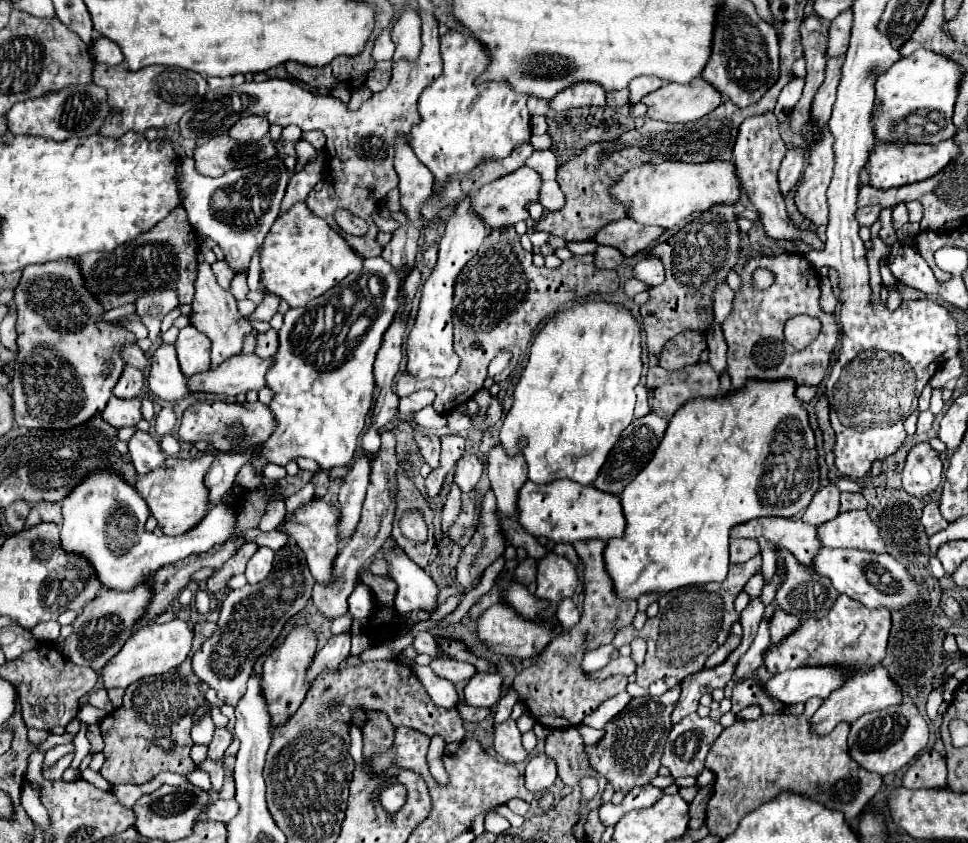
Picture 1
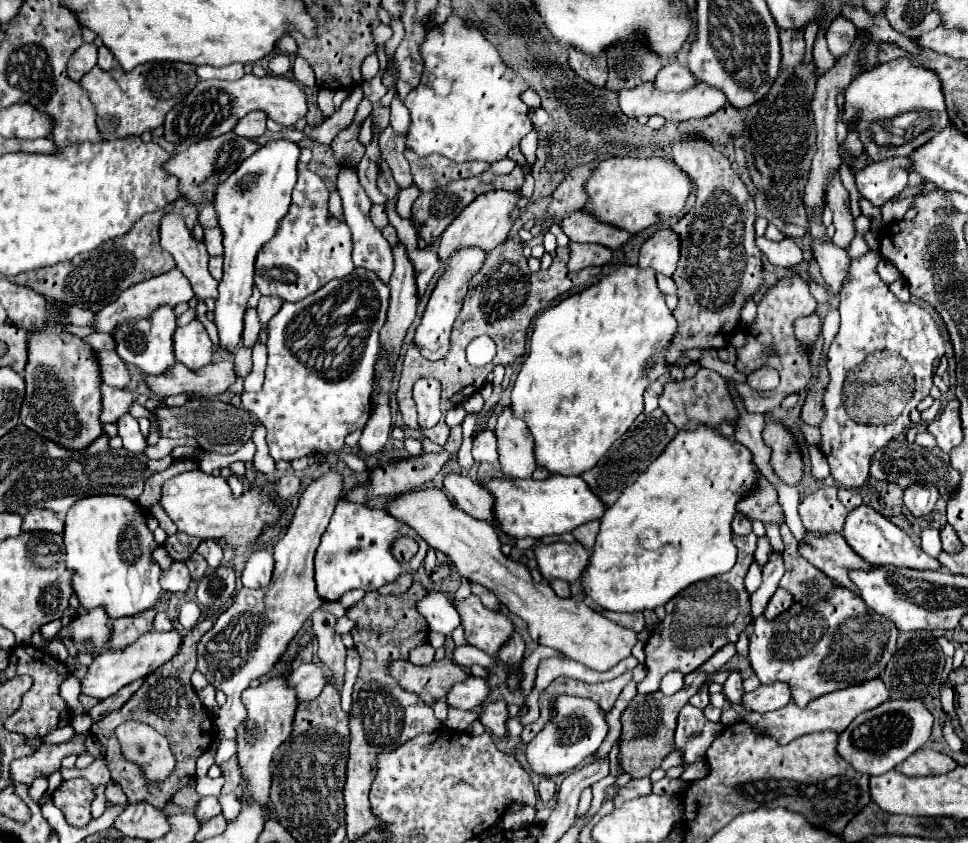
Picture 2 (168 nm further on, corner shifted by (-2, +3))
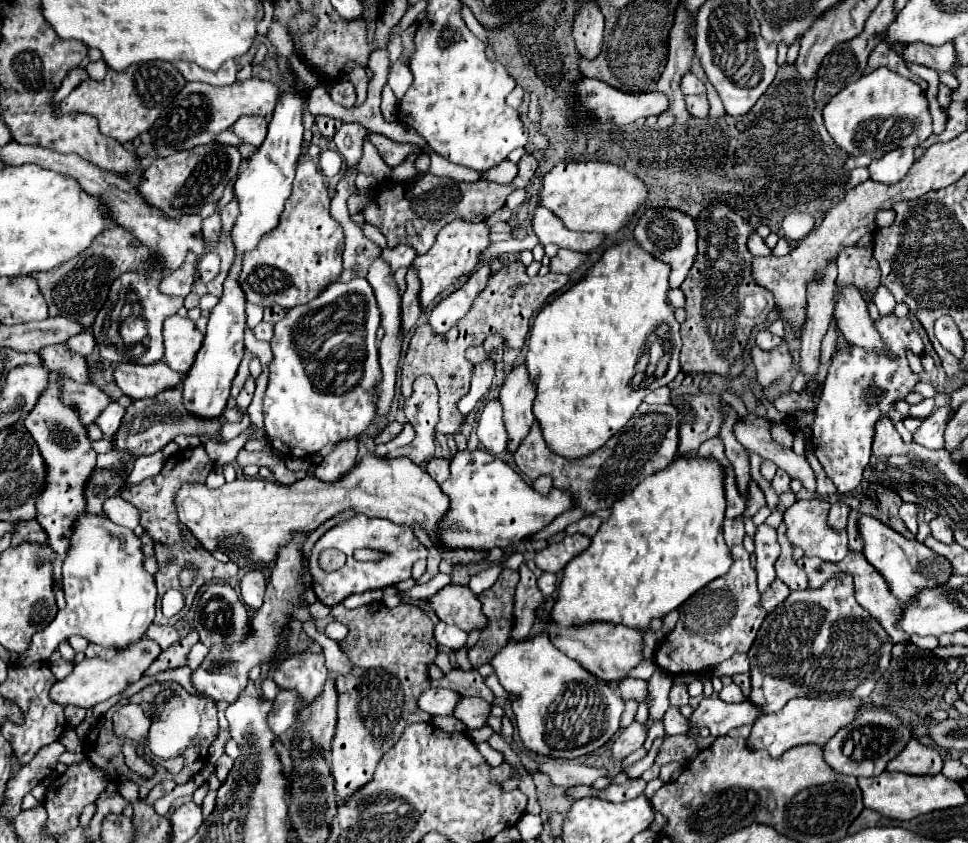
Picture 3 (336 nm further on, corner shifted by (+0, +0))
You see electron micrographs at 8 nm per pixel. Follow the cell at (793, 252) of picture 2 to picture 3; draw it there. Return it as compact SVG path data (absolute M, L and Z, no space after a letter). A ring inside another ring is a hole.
M756 231L750 233L750 239L748 239L746 245L748 245L748 251L750 251L752 255L772 255L772 251L766 247L764 239L762 239Z

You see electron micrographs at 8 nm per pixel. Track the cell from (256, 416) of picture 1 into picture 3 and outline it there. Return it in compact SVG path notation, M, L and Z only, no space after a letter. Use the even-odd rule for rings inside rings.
M170 389L170 391L162 391L162 395L156 395L154 399L132 401L132 405L126 409L120 429L112 437L112 449L126 451L134 459L138 459L142 455L152 455L152 453L160 451L166 443L170 443L180 433L182 435L198 435L198 437L200 435L216 437L220 425L222 425L222 419L204 421L204 419L198 419L198 417L186 413L186 409L180 401L180 389Z

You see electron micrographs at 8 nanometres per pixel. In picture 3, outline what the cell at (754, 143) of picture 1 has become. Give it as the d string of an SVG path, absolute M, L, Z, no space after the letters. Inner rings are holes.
M844 287L842 295L836 295L834 315L838 319L840 333L848 343L864 347L866 351L884 353L886 347L882 343L882 337L878 335L874 321L868 315L868 307L864 305L864 299L856 287Z

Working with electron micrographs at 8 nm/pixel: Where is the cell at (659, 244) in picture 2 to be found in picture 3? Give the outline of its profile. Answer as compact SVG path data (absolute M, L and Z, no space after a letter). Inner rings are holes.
M650 207L640 215L640 219L634 227L634 239L646 251L650 251L654 257L658 257L660 261L664 261L672 267L672 273L670 273L672 287L680 287L684 283L684 279L698 255L698 231L696 231L696 221L690 215L686 215L678 209L670 209L670 207L658 207L658 209Z

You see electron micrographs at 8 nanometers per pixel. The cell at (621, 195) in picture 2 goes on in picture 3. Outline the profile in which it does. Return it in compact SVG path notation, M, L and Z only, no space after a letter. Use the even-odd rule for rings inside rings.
M558 163L542 179L538 205L550 209L570 231L614 235L646 199L646 185L630 171L612 163Z

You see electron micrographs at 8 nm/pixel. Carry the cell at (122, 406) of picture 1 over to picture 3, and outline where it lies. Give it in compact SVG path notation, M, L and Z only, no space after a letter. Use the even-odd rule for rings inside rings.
M60 379L56 383L60 387L62 403L78 411L82 425L94 423L94 419L110 403L110 397L90 383L74 383L72 379Z

